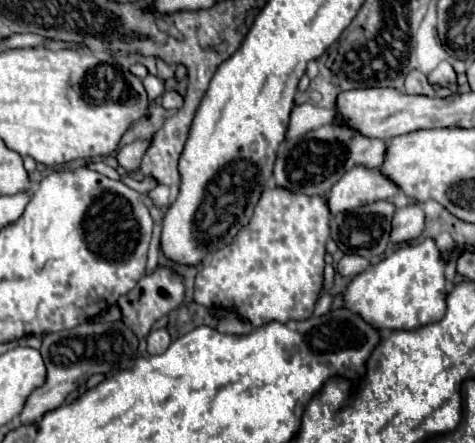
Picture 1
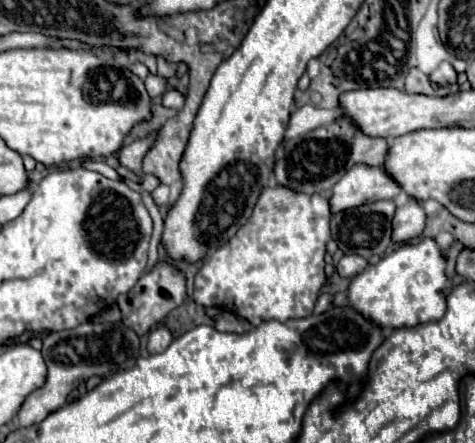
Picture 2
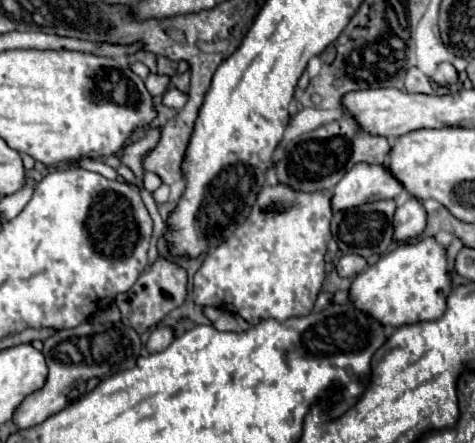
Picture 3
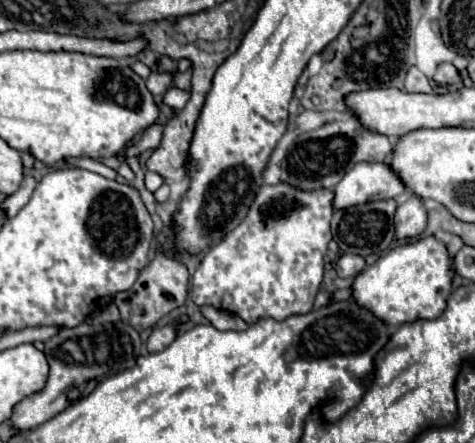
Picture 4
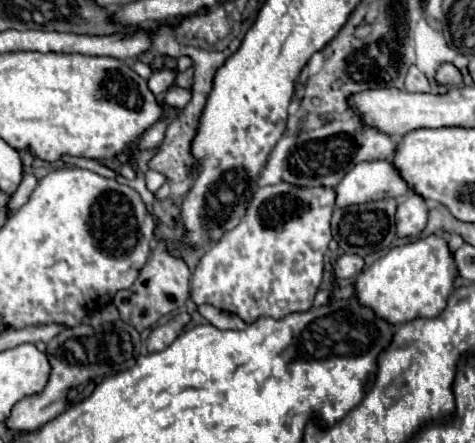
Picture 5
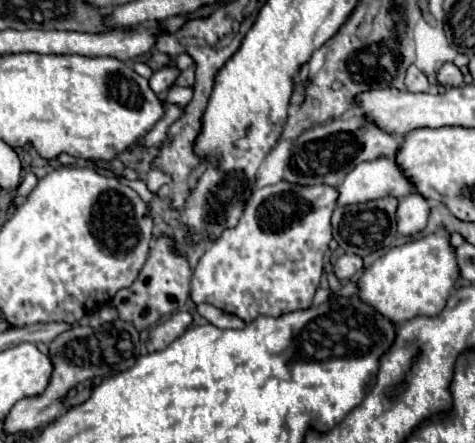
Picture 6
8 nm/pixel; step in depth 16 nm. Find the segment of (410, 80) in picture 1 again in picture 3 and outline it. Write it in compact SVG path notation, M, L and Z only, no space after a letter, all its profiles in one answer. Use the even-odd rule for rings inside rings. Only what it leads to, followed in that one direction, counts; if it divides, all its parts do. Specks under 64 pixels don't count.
M410 68L406 74L406 90L408 92L422 92L422 94L434 94L430 80L418 70L418 68Z

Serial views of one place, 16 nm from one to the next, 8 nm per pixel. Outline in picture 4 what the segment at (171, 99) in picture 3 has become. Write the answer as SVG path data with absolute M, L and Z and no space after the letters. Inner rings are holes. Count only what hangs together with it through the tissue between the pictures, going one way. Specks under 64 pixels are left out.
M172 86L170 90L167 90L166 96L164 96L164 104L170 106L170 108L174 108L174 110L182 110L188 100L190 100L190 92L180 90L176 86Z

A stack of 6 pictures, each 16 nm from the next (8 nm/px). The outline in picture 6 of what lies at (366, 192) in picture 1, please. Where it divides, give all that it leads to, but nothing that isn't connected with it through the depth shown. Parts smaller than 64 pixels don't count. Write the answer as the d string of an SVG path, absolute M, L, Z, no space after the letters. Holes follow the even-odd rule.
M376 158L372 162L358 164L338 186L338 204L356 204L378 200L384 196L406 196L412 190L412 182L398 166L396 158Z

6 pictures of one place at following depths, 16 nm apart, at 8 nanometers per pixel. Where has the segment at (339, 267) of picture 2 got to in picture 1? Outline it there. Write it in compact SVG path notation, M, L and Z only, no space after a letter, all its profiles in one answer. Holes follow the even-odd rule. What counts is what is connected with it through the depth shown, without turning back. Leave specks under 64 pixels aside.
M346 254L346 256L340 258L336 270L338 270L340 276L350 276L352 278L352 276L364 272L364 268L368 268L368 266L370 266L370 262L366 258L356 256L356 254Z

